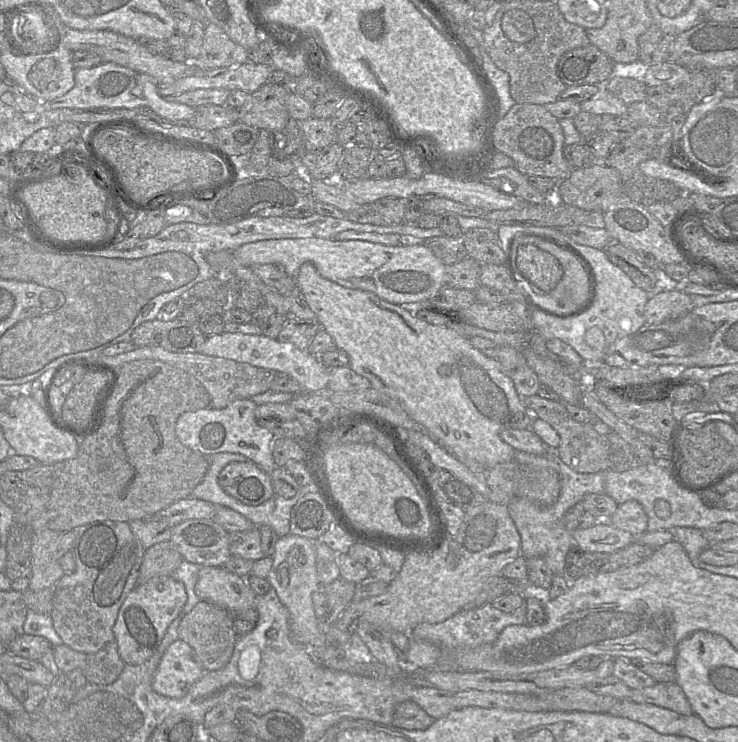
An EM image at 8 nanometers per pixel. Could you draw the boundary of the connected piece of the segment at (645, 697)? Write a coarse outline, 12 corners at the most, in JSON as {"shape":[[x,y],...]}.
{"shape":[[676,683],[633,689],[629,700],[694,714]]}

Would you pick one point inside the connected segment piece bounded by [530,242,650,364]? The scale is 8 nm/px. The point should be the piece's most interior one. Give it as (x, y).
(618, 310)

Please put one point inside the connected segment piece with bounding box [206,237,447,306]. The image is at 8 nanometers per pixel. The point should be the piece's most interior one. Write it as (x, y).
(410, 272)

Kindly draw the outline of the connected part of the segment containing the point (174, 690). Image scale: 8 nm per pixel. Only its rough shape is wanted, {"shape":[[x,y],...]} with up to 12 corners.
{"shape":[[177,639],[164,651],[152,688],[183,697],[204,672]]}

